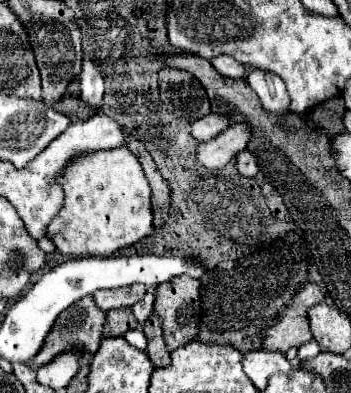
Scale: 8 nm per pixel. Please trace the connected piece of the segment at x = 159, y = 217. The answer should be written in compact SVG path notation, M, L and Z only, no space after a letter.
M129 136L127 140L127 148L139 156L139 162L145 170L145 176L151 184L151 190L153 190L153 196L151 196L151 202L153 202L153 226L163 226L167 220L169 220L169 204L171 204L171 188L167 184L167 180L161 176L161 172L157 170L153 158L149 156L149 152L145 150L145 146L141 142L137 142L135 138Z

